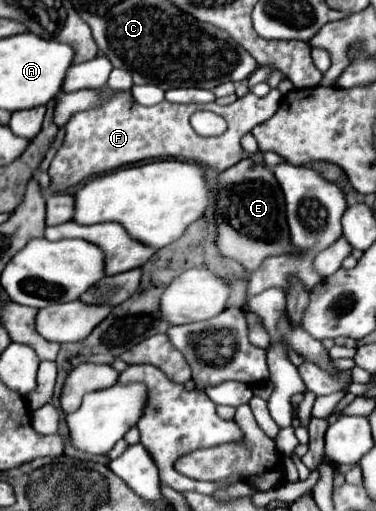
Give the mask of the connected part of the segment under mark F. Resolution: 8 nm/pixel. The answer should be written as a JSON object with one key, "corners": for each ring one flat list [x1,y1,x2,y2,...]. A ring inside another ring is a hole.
{"corners":[[271,89,267,97,257,97,255,93,247,93,239,97,235,103,221,107,217,103,209,105,175,105,161,101,159,105,145,107,139,105,133,95,111,95,103,105,89,109,89,111,79,111,71,115,71,119,65,125,65,139,59,151,55,153,51,167,49,167,49,177,51,177,51,191,67,191,61,187,75,187,93,175,109,173,113,169,133,165,143,159,155,159,155,157,173,157,179,161,195,161,201,163,209,169,225,171,233,167,237,161,245,157,245,151,241,149,241,137,249,133,255,125,267,121,271,115,275,115,279,107,279,99,283,95,279,89],[197,109,207,109,213,111,227,121,227,131,219,137,201,137,193,131,189,125,189,117]]}

